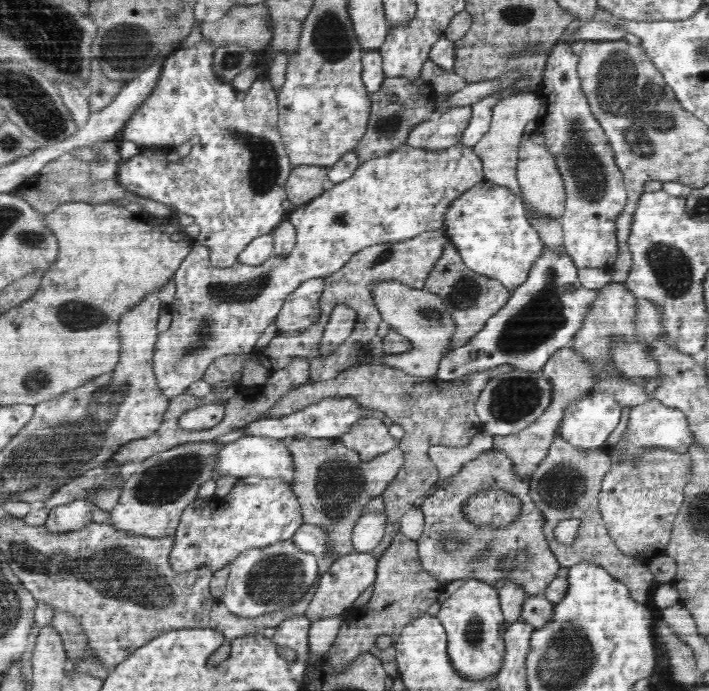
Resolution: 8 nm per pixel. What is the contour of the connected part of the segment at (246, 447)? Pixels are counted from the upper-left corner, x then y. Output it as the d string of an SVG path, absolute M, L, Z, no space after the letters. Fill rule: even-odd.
M244 435L234 442L224 444L216 454L216 473L220 477L235 476L240 479L249 476L281 478L293 489L294 457L283 439Z

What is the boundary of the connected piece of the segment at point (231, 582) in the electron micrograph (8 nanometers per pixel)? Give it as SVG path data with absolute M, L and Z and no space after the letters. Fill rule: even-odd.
M293 539L275 542L264 548L251 548L240 553L230 564L228 584L220 602L236 616L256 618L272 614L300 600L310 586L319 582L317 556L300 550Z

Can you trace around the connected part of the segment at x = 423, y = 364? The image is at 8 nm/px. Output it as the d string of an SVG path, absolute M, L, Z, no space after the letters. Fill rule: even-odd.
M380 281L372 291L372 298L381 314L381 320L412 343L412 350L401 354L385 354L381 359L386 366L403 370L415 377L436 377L438 366L451 351L456 323L442 299L430 291L414 289L396 281Z

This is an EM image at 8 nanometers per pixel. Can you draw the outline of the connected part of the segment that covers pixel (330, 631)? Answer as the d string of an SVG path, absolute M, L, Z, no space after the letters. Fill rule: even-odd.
M343 614L338 616L330 616L330 618L322 618L313 622L309 628L308 644L309 644L309 662L307 668L311 668L312 660L322 658L327 654L338 634Z

